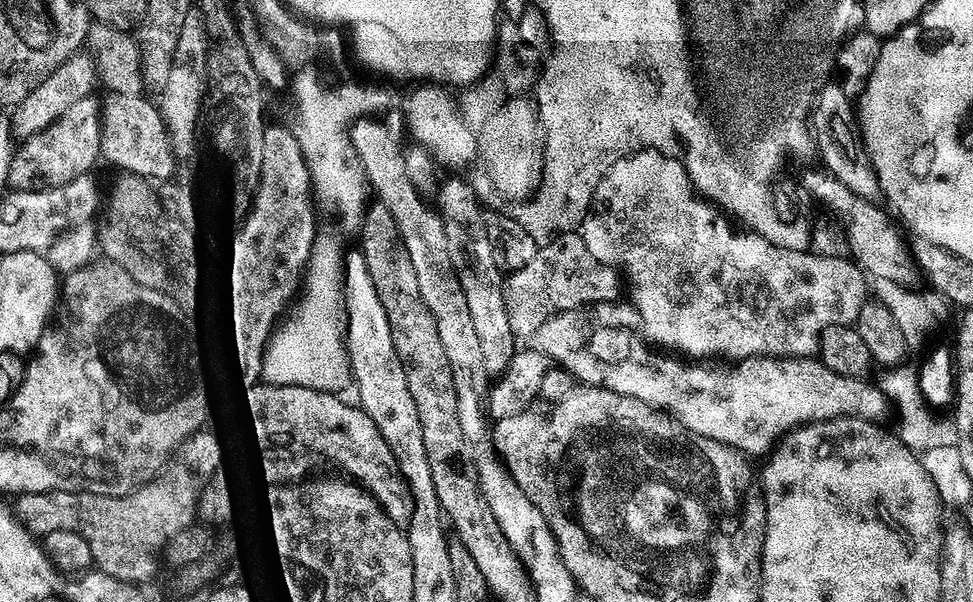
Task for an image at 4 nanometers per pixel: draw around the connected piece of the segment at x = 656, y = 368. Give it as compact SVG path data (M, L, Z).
M611 302L591 305L588 308L580 308L574 311L564 311L554 318L550 318L542 326L538 326L538 330L530 337L530 344L533 349L540 351L544 355L551 357L556 362L566 362L566 367L576 376L577 381L581 385L589 388L605 388L606 390L614 390L620 394L633 396L642 402L651 404L654 408L659 408L671 414L683 427L693 431L696 435L709 435L714 440L718 440L723 444L734 445L743 452L747 452L751 457L761 458L767 457L772 449L780 442L780 437L788 435L789 432L800 427L801 424L813 424L814 422L822 422L823 420L833 420L834 418L842 418L843 416L857 416L863 420L871 420L873 422L883 421L883 416L888 412L890 400L884 395L875 383L867 384L867 379L859 376L840 376L826 367L819 358L781 358L778 356L755 356L749 360L737 360L729 363L728 368L708 368L704 362L685 362L683 359L677 358L672 354L665 354L660 350L653 350L645 340L645 337L636 329L640 324L640 313L628 302Z

